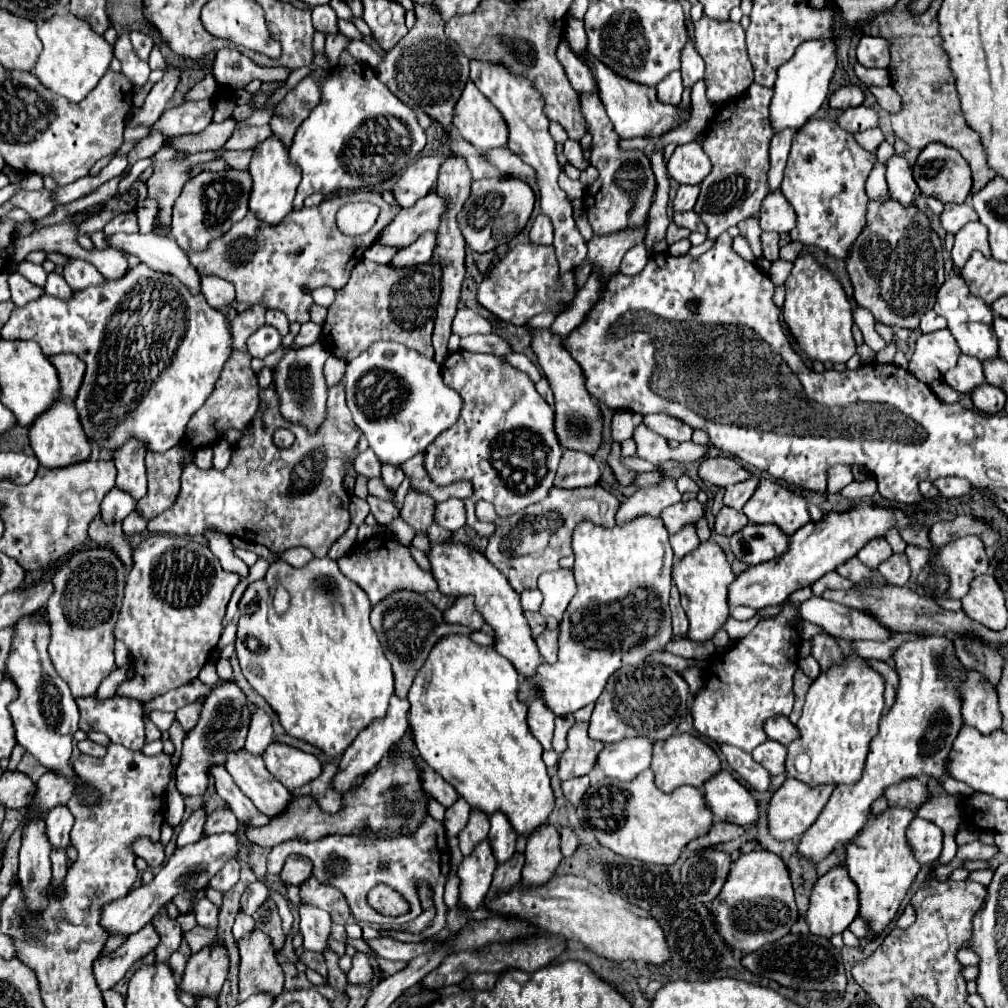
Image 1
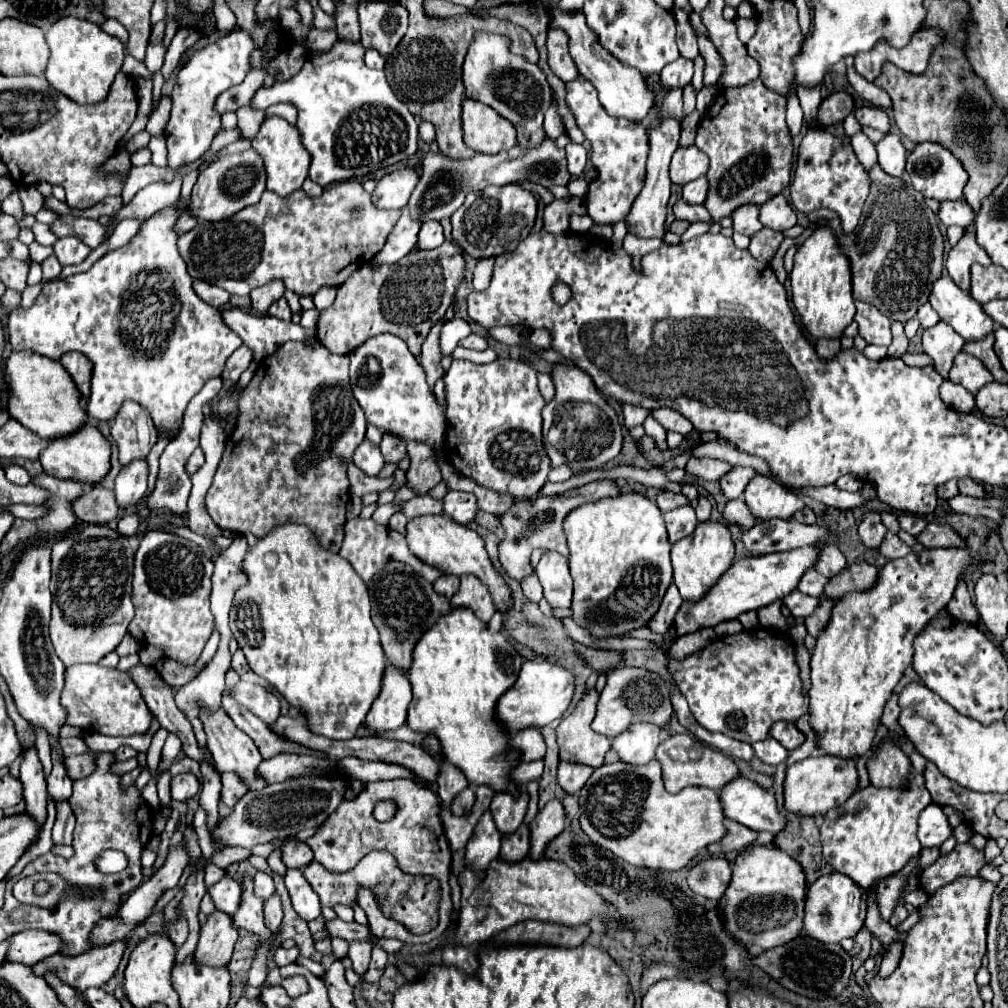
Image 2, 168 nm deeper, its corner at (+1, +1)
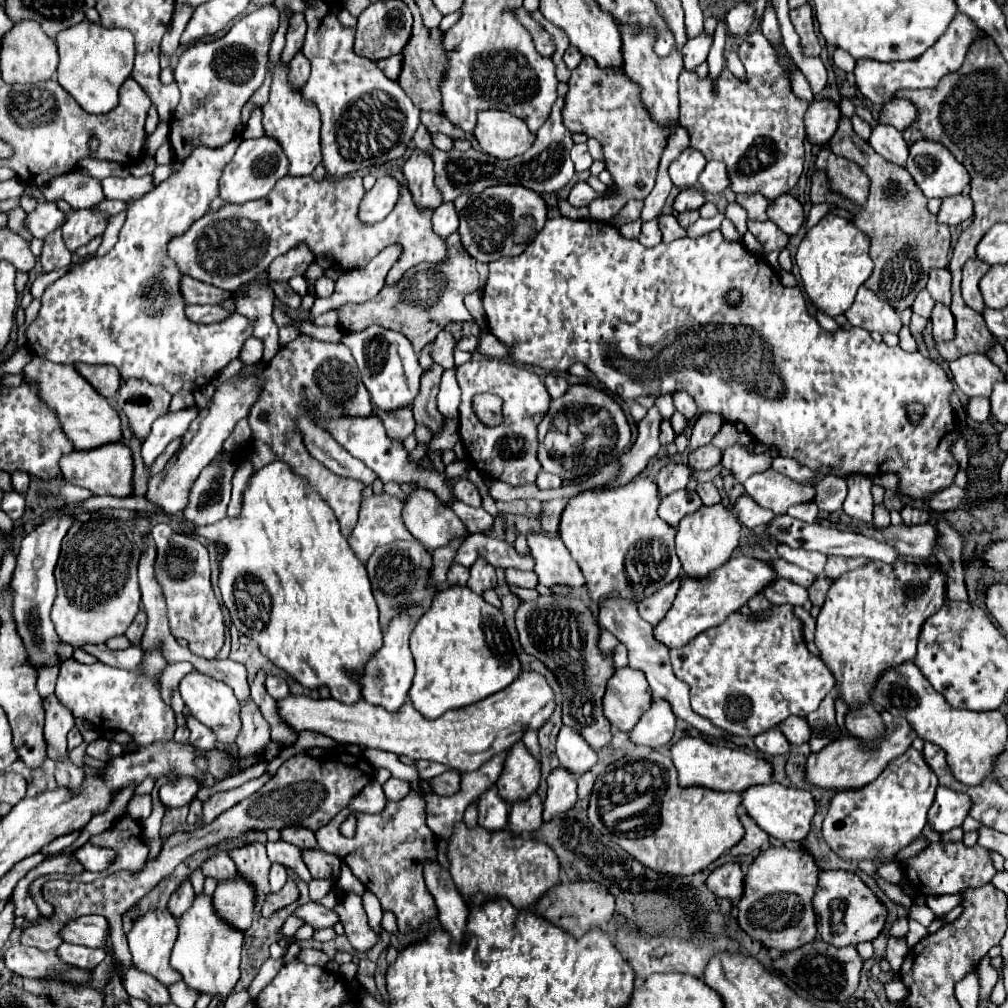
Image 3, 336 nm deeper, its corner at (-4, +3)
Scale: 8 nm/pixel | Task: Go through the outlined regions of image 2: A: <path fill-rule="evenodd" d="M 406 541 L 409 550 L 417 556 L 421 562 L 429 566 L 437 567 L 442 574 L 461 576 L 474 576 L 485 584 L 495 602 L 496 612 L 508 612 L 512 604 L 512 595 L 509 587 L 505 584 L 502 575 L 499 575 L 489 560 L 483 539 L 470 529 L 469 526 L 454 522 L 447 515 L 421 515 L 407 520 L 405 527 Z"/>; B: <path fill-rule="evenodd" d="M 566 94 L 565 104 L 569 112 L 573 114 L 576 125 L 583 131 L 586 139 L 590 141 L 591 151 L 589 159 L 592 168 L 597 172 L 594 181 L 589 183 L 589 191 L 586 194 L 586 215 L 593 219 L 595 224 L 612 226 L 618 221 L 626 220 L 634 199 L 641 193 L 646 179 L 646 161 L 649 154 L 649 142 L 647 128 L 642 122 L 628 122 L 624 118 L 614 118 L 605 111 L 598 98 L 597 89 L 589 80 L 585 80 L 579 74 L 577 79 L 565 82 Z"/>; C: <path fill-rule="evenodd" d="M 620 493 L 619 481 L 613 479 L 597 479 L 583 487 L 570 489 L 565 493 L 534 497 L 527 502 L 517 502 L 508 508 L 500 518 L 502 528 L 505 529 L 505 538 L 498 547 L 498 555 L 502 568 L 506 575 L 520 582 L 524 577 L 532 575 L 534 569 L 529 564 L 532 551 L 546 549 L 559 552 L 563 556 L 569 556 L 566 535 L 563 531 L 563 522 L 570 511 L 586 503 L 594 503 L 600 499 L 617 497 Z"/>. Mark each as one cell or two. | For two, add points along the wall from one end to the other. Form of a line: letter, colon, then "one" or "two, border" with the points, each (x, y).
A: one
B: one
C: one

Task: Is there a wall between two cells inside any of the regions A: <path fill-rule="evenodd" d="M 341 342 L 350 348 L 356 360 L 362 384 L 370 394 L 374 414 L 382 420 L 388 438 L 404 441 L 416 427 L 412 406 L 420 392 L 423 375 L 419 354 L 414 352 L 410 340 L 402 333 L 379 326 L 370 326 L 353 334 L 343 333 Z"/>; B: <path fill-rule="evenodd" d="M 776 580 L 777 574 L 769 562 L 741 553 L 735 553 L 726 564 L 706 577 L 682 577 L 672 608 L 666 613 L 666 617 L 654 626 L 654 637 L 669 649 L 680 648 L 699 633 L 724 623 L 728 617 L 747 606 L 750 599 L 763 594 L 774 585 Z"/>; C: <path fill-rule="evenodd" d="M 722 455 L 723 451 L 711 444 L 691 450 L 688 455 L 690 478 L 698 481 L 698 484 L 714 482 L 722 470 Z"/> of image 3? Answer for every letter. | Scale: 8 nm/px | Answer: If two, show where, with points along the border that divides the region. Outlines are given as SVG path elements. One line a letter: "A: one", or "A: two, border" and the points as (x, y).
A: two, border (411, 406), (398, 408), (395, 411), (383, 411), (377, 407), (374, 408)
B: one
C: two, border (720, 463), (718, 462), (705, 470), (693, 469), (691, 471)

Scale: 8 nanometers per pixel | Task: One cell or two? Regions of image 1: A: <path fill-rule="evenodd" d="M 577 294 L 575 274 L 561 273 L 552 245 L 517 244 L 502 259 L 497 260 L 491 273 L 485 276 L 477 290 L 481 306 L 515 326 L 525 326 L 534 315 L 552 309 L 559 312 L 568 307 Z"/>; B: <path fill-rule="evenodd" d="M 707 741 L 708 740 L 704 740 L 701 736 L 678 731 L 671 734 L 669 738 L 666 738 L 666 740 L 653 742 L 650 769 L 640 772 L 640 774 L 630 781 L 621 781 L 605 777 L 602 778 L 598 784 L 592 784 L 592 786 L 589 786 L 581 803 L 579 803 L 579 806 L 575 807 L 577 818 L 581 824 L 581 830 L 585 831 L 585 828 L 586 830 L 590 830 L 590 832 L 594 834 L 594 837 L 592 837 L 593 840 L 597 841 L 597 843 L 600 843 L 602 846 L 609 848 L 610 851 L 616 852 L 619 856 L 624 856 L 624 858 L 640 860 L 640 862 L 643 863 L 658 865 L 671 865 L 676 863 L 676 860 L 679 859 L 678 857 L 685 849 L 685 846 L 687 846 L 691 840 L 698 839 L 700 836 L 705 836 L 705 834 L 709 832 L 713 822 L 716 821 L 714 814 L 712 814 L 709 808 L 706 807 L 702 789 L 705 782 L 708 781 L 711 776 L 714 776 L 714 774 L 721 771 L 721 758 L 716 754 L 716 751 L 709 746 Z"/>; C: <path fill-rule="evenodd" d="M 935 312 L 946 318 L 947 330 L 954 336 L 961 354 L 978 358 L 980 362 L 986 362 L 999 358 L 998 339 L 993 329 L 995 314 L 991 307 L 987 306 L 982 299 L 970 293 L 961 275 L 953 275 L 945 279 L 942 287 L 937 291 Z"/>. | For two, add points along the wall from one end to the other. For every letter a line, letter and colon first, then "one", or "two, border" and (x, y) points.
A: one
B: two, border (650, 768), (654, 784), (663, 791), (669, 792), (685, 784), (701, 790)
C: one

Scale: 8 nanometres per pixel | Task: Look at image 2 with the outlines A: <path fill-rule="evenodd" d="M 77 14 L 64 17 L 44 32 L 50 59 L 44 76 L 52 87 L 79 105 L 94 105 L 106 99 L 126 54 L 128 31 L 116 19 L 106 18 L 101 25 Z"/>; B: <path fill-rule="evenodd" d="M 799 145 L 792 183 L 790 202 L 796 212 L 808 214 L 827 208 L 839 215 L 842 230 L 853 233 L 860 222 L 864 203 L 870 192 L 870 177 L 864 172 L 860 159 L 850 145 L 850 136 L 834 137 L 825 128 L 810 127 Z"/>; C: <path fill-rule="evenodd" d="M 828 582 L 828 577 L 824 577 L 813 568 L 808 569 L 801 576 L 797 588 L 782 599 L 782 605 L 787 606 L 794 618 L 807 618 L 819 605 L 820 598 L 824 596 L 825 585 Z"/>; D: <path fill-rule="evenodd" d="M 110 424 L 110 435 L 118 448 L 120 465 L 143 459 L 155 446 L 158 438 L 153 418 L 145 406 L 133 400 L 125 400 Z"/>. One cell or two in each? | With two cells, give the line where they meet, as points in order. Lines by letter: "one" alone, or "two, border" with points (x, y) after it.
A: two, border (97, 26), (104, 32), (116, 36), (124, 45)
B: one
C: two, border (795, 588), (807, 594), (819, 598)
D: one

